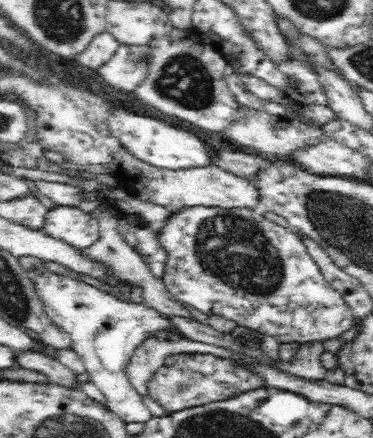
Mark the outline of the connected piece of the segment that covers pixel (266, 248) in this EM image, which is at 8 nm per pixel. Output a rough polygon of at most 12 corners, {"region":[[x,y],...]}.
{"region":[[181,208],[162,281],[209,316],[299,347],[352,314],[296,232]]}

